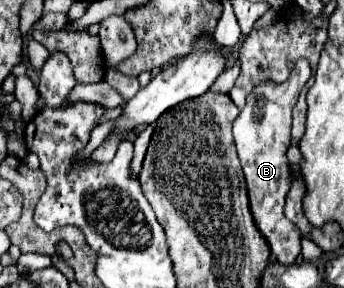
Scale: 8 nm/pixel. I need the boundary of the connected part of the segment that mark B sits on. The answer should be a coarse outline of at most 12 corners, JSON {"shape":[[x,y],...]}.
{"shape":[[311,74],[260,82],[232,124],[254,222],[294,264],[284,216],[292,108]]}

